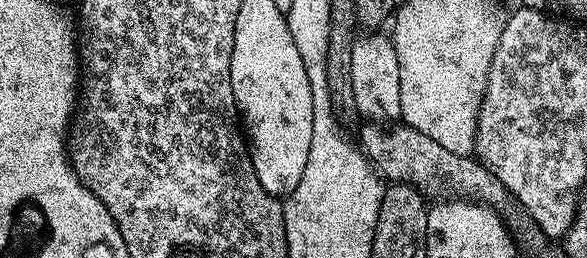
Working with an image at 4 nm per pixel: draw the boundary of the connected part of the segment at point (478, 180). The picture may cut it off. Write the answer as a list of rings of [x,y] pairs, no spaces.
[[[380,124],[364,125],[359,127],[358,145],[364,157],[389,183],[404,182],[428,200],[488,200],[484,198],[509,197],[502,180],[498,180],[498,176],[491,174],[475,157],[450,152],[442,148],[442,144],[430,140],[430,136],[422,136],[422,132],[403,124],[396,124],[391,128]]]

